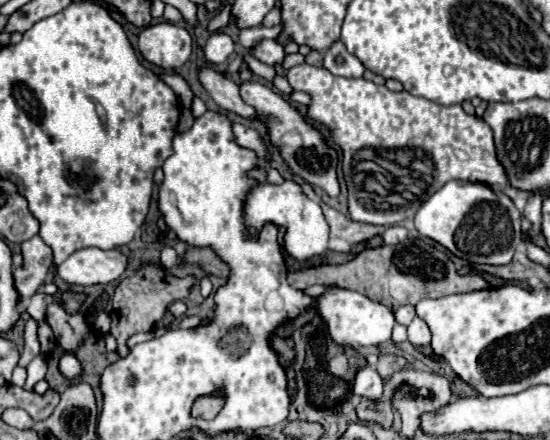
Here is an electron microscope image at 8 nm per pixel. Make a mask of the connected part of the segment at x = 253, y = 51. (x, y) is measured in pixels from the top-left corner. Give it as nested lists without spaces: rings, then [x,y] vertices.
[[[262,39],[260,43],[256,43],[254,47],[246,49],[248,55],[260,59],[262,63],[268,63],[268,65],[274,65],[274,63],[282,63],[284,59],[284,49],[278,41],[272,41],[272,39]]]

